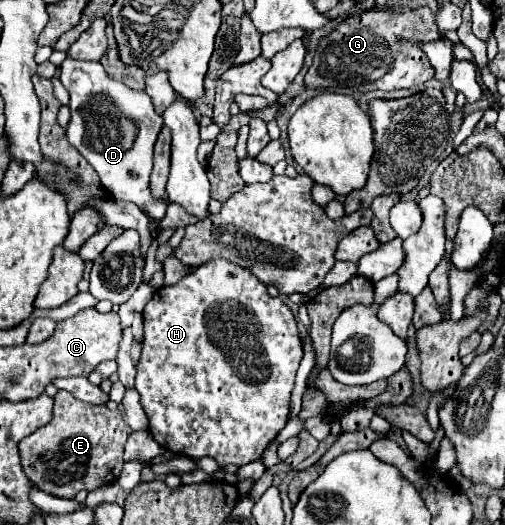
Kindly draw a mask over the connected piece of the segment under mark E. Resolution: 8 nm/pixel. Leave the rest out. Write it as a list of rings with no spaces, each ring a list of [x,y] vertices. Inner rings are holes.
[[[61,389],[55,395],[53,419],[29,437],[19,441],[21,465],[27,479],[37,489],[55,497],[75,499],[75,495],[83,489],[95,491],[103,485],[117,481],[123,467],[123,447],[129,433],[131,427],[125,423],[119,409],[111,411],[107,405],[83,403],[77,397],[73,397],[73,393]],[[45,455],[51,455],[47,463]]]

